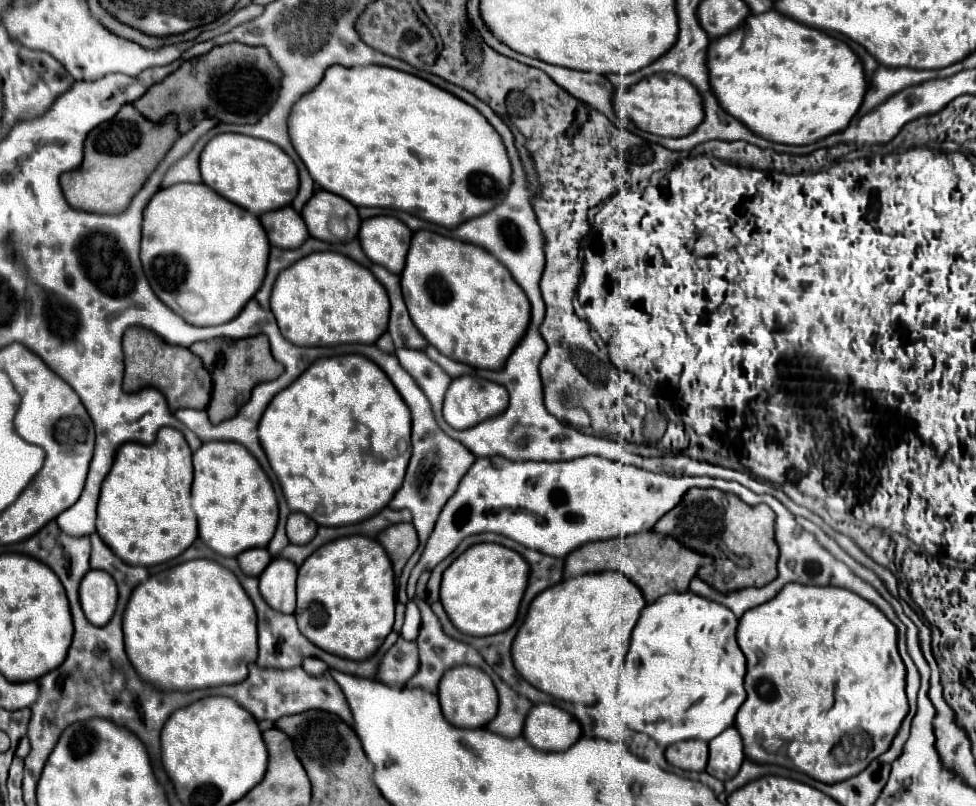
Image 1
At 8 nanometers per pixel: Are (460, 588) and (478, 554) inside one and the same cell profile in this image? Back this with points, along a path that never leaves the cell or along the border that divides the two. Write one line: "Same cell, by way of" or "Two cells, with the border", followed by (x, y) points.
Same cell, by way of (477, 572)

